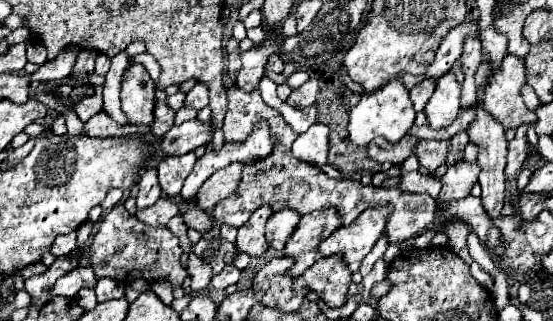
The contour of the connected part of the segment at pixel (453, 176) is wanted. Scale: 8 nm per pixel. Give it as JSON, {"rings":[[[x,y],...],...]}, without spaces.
{"rings":[[[460,160],[458,164],[452,164],[448,172],[442,176],[440,196],[442,200],[458,200],[462,196],[468,196],[476,182],[478,182],[478,166]]]}

